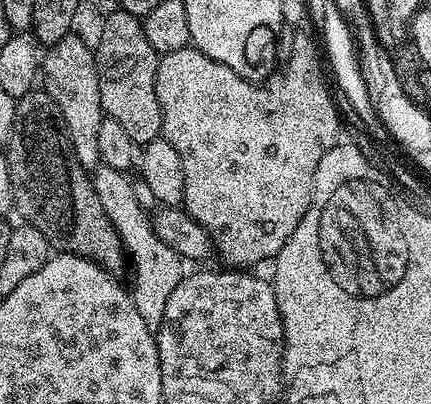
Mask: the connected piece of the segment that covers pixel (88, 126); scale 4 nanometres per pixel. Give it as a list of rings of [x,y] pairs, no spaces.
[[[78,34],[59,38],[59,42],[48,45],[40,57],[39,80],[43,91],[59,106],[75,158],[86,170],[101,164],[99,158],[99,122],[103,115],[99,98],[99,74],[94,49]]]

